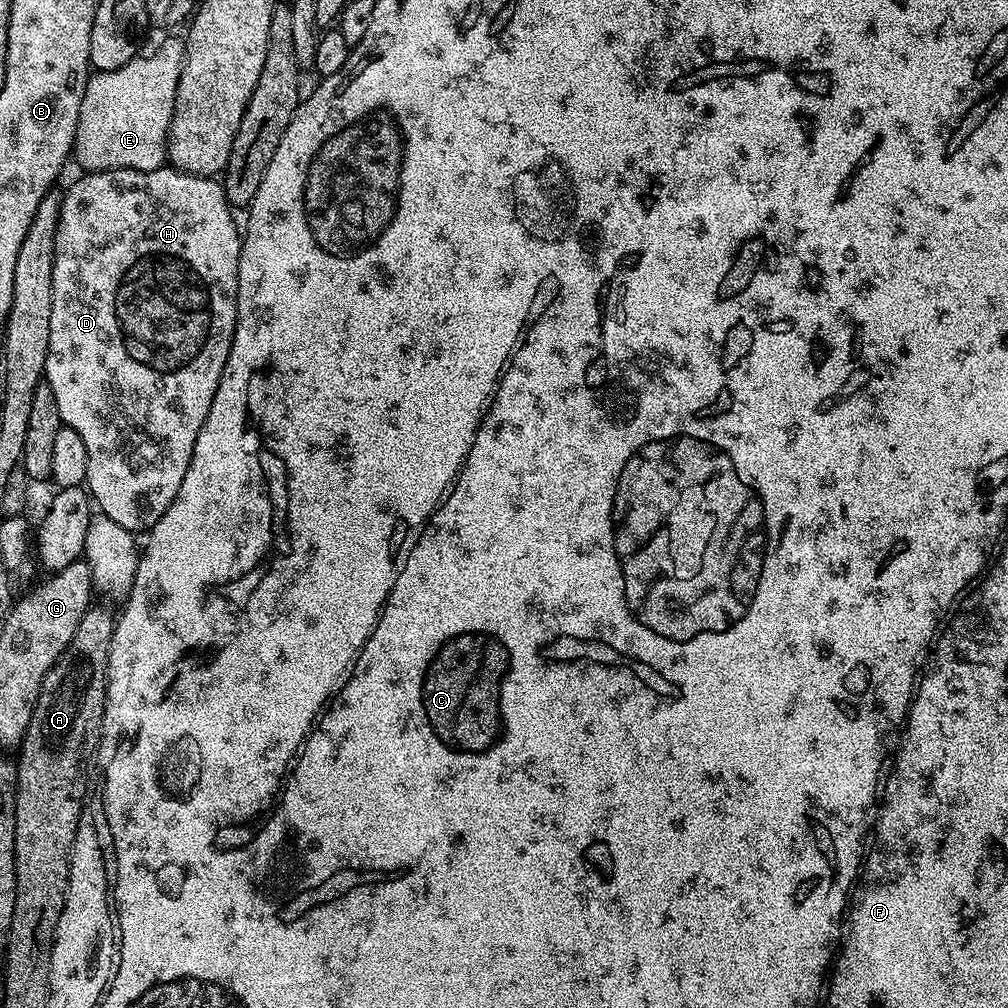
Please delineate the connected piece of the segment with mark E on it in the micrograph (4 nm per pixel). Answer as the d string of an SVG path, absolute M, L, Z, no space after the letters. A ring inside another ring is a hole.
M179 39L168 40L157 52L152 52L149 56L137 54L133 60L126 62L126 66L118 70L89 75L82 94L82 106L78 110L76 140L72 143L74 160L84 167L85 173L104 172L107 168L133 168L149 172L165 167L168 127L174 114L178 78L183 65L183 43Z

